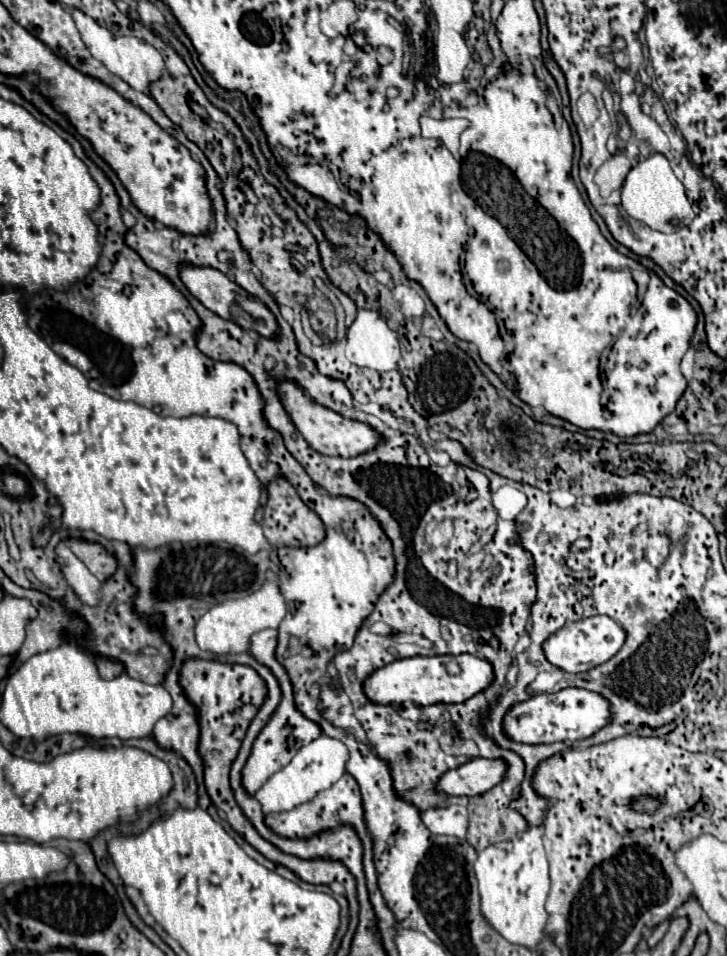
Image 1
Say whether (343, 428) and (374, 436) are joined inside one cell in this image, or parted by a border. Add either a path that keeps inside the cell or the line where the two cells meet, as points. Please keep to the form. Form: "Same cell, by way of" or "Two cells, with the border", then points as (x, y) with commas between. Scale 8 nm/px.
Same cell, by way of (357, 433)

